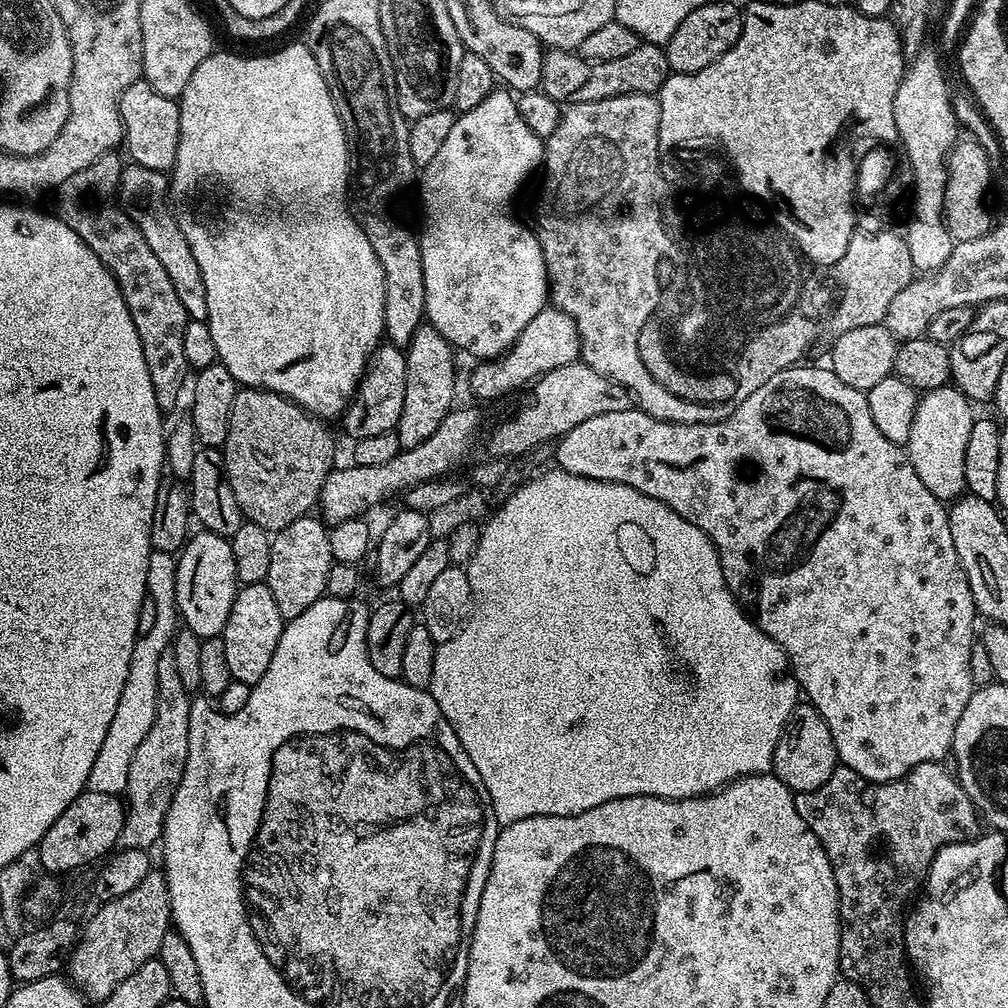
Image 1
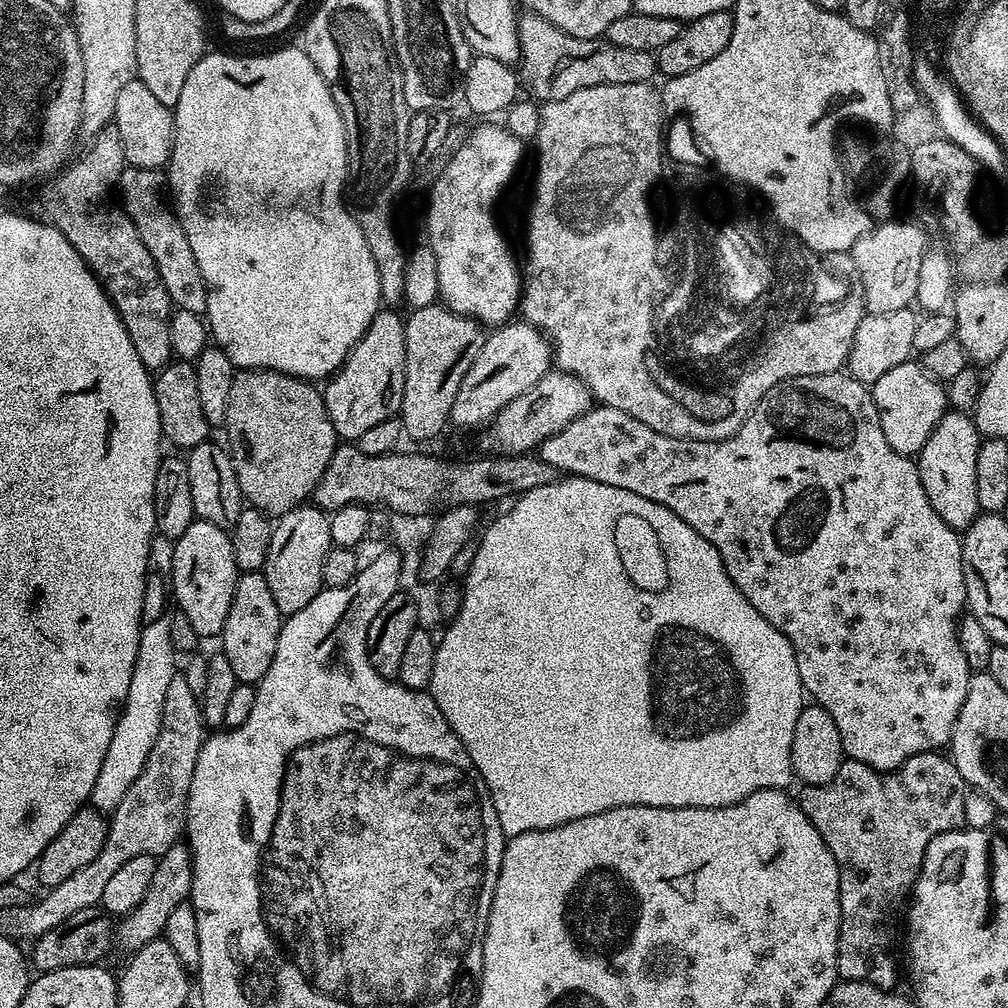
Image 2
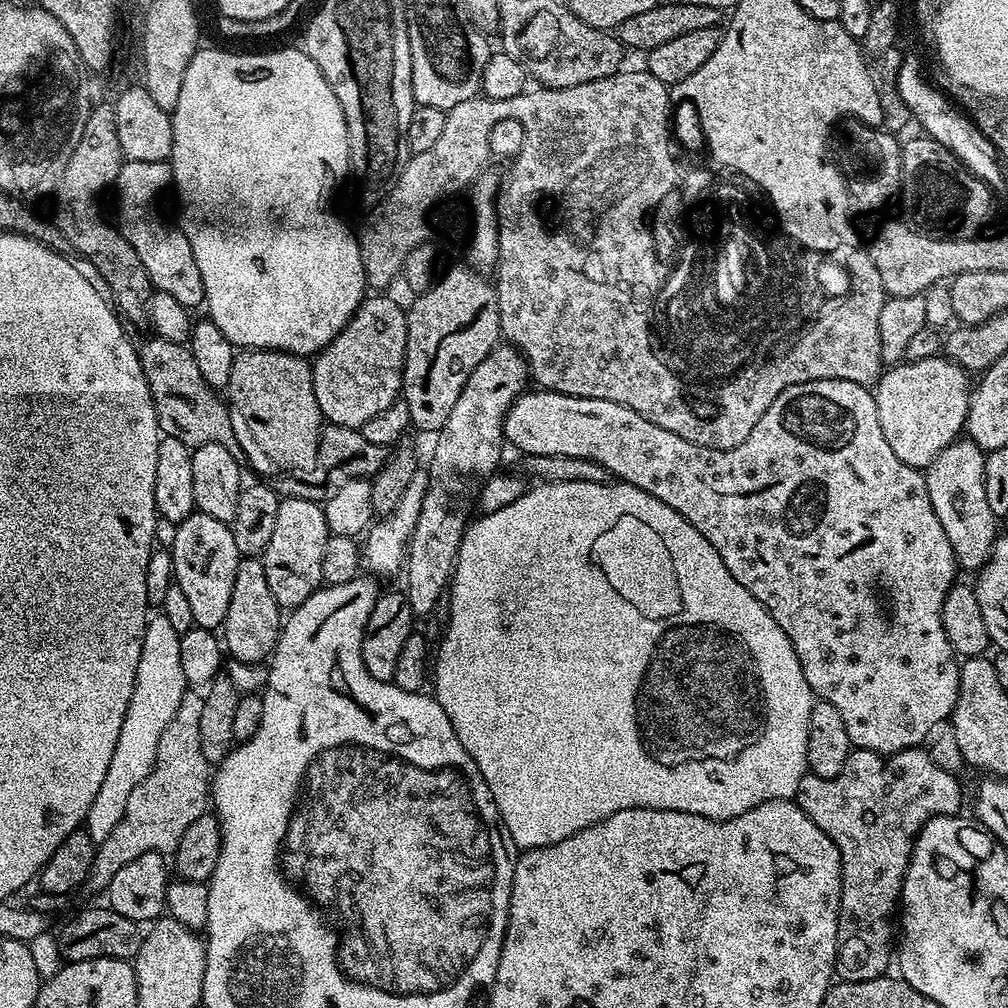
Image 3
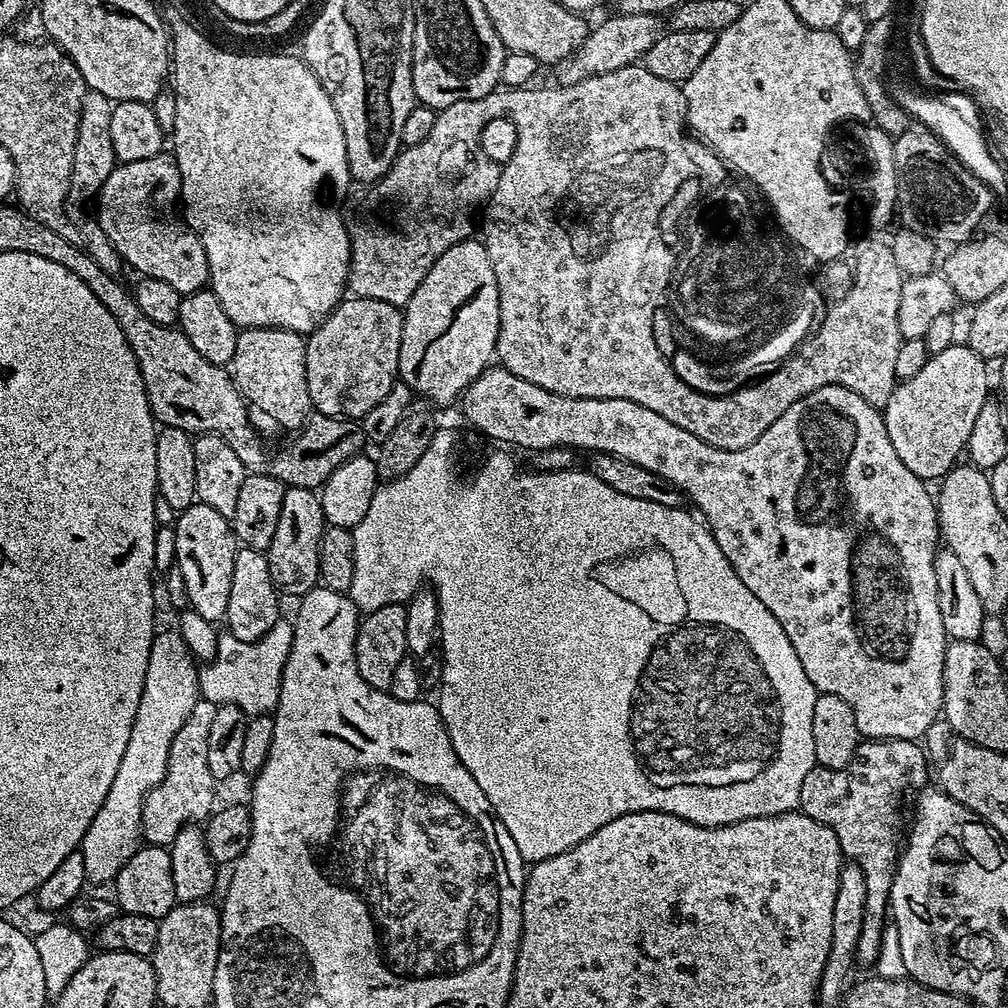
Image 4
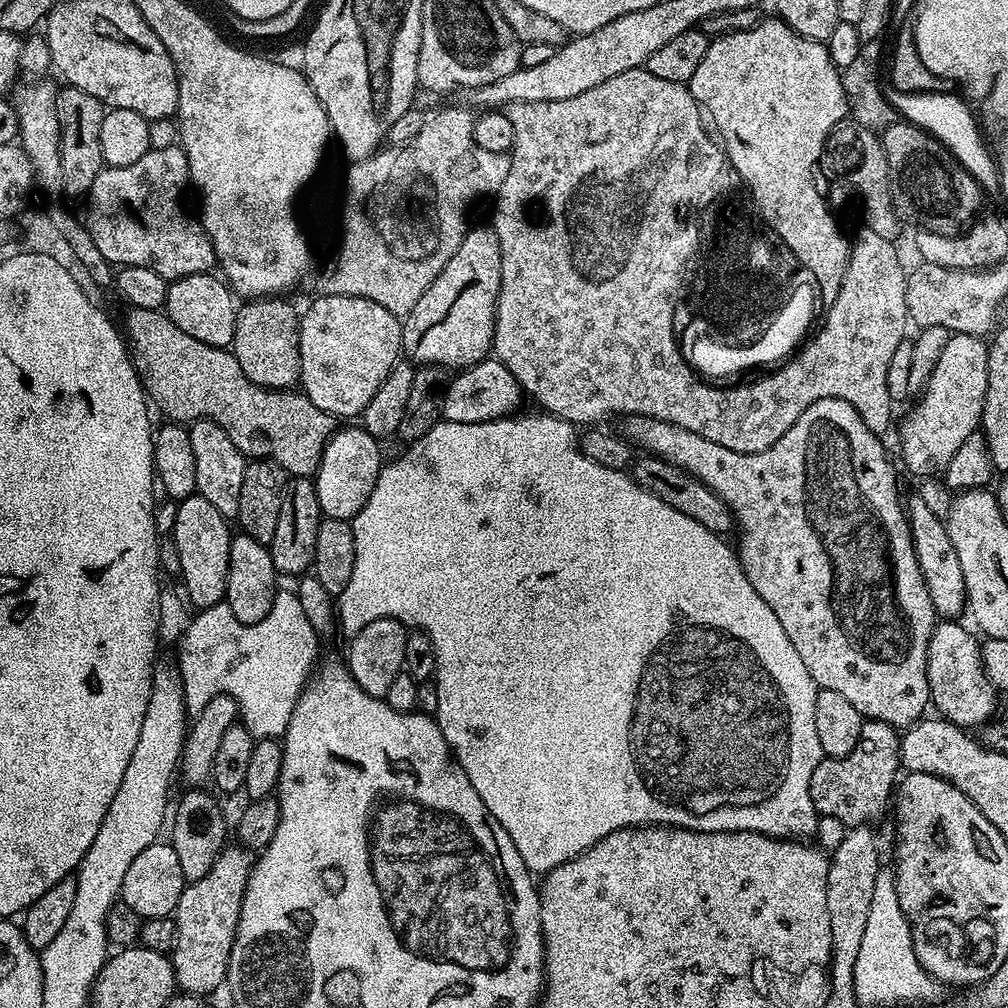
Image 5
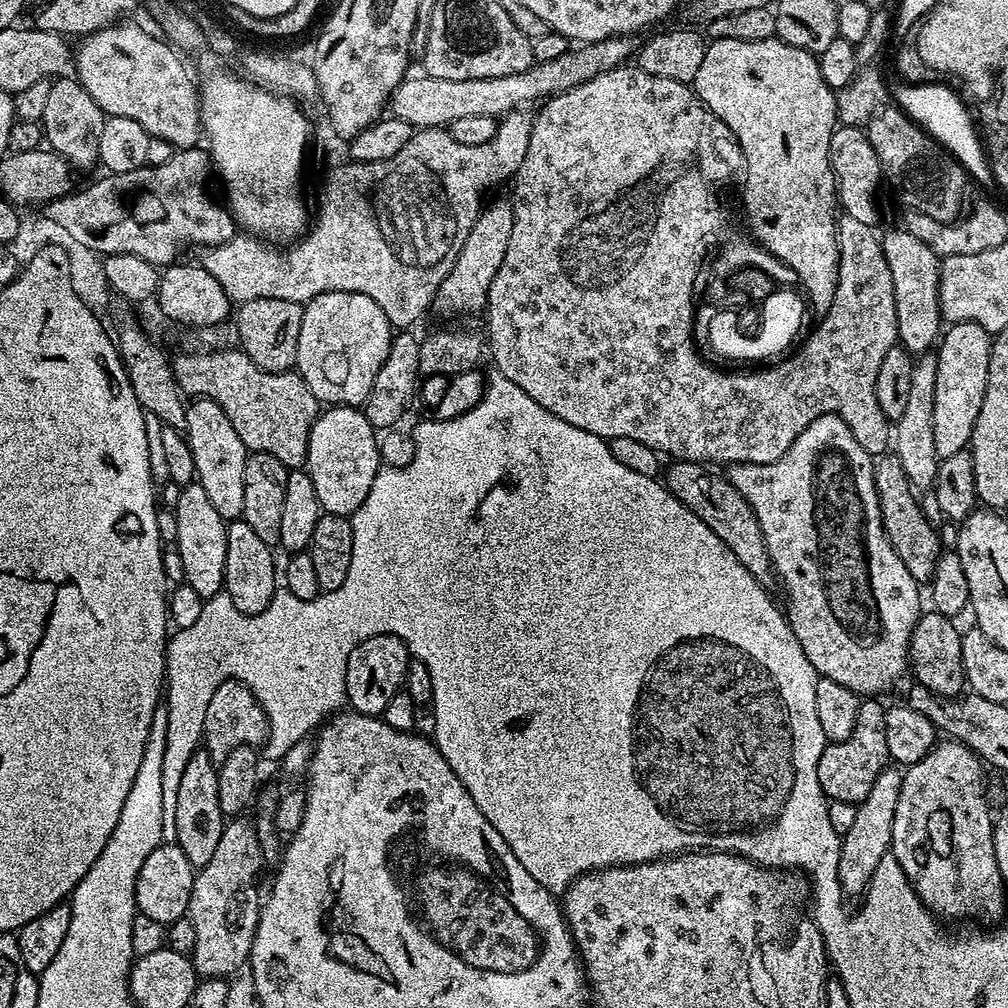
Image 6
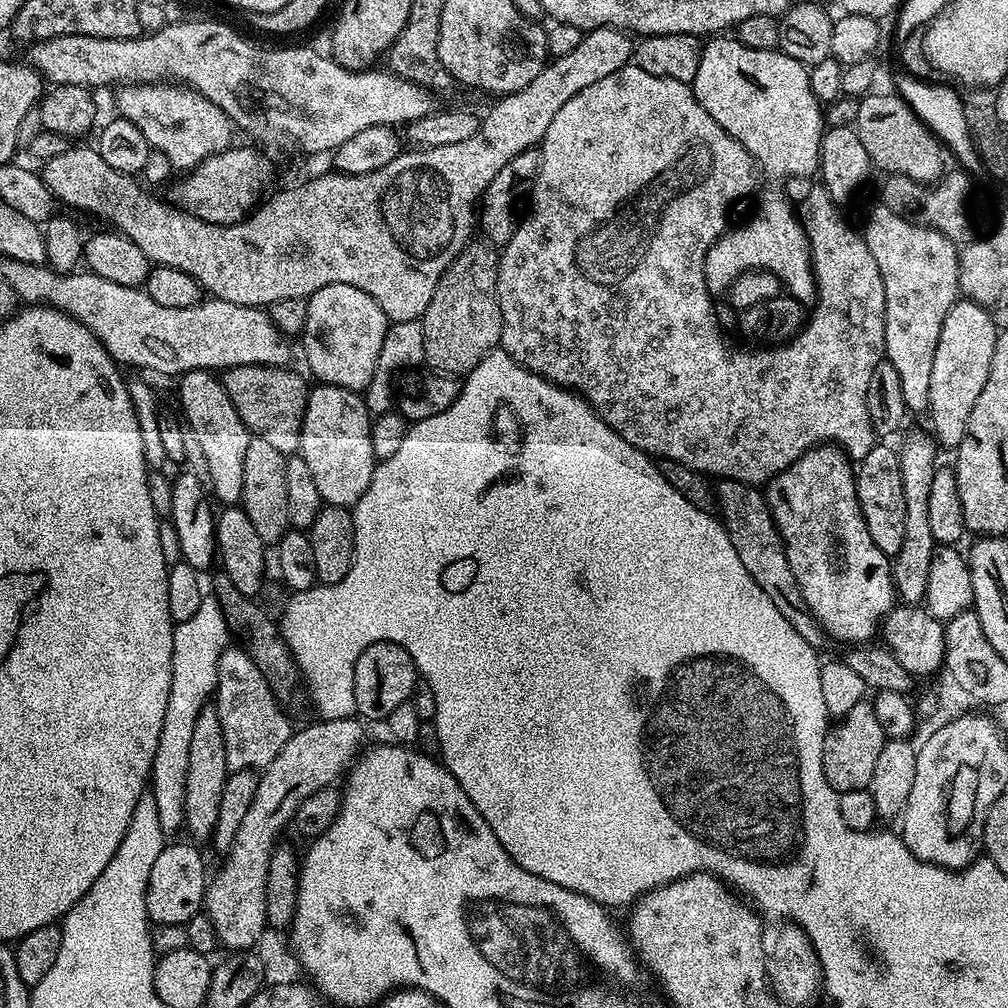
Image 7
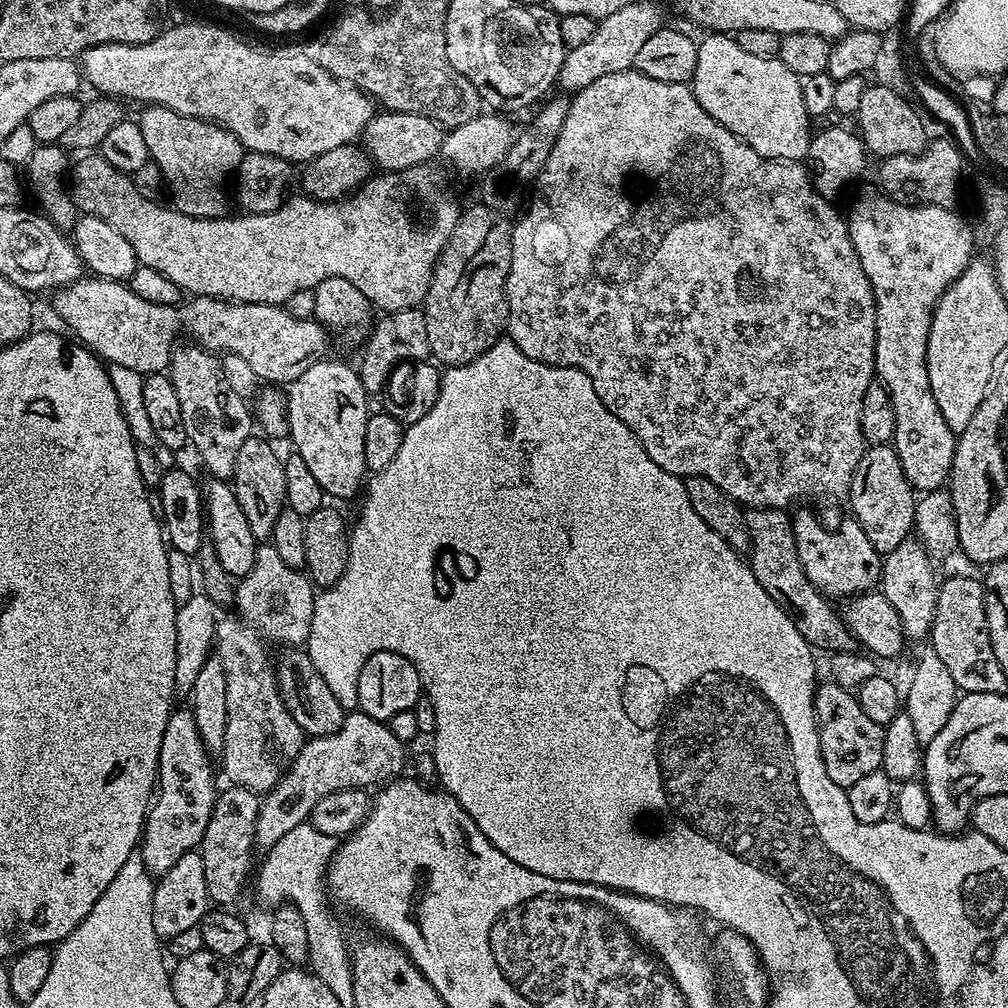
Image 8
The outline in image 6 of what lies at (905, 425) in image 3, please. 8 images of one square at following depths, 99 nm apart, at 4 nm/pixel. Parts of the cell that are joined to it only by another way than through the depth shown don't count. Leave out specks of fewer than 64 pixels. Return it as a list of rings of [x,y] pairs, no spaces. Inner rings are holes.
[[[974,322],[951,325],[938,344],[938,386],[934,394],[934,450],[937,457],[953,456],[969,447],[974,422],[986,398],[993,337]]]

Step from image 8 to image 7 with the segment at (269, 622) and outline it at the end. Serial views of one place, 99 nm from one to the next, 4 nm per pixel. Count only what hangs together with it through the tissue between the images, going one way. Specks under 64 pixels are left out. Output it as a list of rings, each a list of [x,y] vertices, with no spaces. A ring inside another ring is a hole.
[[[229,646],[225,648],[216,664],[214,707],[222,722],[222,738],[226,740],[226,766],[229,772],[268,768],[270,762],[274,762],[274,758],[278,758],[278,750],[282,750],[282,746],[286,746],[286,742],[292,737],[294,724],[288,721],[287,714],[280,709],[282,708],[281,701],[277,700],[262,671],[258,670],[258,666],[250,659],[243,647]]]

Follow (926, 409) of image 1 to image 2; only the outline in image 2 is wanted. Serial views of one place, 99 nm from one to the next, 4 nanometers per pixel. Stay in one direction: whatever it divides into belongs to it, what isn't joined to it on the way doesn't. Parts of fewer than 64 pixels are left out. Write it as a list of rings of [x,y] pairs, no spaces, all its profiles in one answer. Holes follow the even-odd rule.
[[[949,410],[934,426],[926,446],[918,454],[918,467],[922,490],[926,490],[926,498],[930,498],[930,506],[951,528],[963,530],[971,526],[981,515],[978,502],[978,489],[974,486],[974,473],[978,466],[978,450],[982,437],[976,428],[976,421],[964,412]]]

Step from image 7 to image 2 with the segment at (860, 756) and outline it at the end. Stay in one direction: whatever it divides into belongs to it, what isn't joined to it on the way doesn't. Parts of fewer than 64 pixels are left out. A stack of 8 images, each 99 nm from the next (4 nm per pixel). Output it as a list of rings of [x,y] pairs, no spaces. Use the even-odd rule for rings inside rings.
[[[939,751],[923,752],[907,760],[901,768],[890,772],[879,772],[878,769],[866,766],[862,762],[846,758],[838,766],[838,774],[834,774],[834,778],[830,778],[830,782],[825,784],[809,784],[803,789],[804,793],[798,796],[800,809],[806,814],[806,818],[810,818],[814,830],[818,830],[818,834],[822,834],[822,842],[826,842],[830,854],[834,854],[836,865],[840,871],[840,937],[838,938],[838,954],[836,955],[836,975],[840,980],[865,980],[868,984],[873,984],[885,990],[892,990],[897,987],[895,960],[896,919],[899,916],[901,919],[902,909],[905,907],[912,889],[916,887],[916,879],[920,876],[920,867],[930,842],[938,834],[957,832],[959,828],[965,827],[967,820],[964,819],[968,816],[967,794],[969,795],[969,793],[966,791],[962,774],[958,774],[952,759],[947,755],[940,755],[944,754],[941,754]]]

